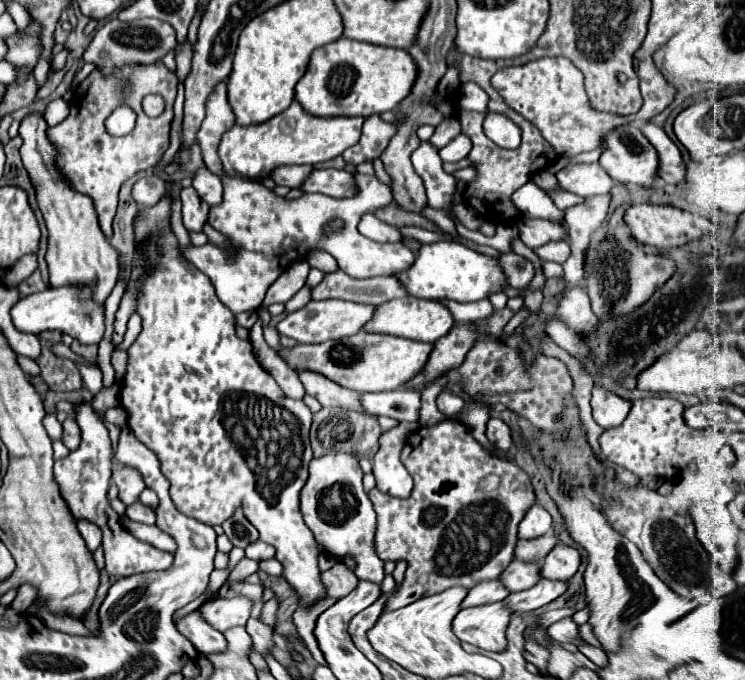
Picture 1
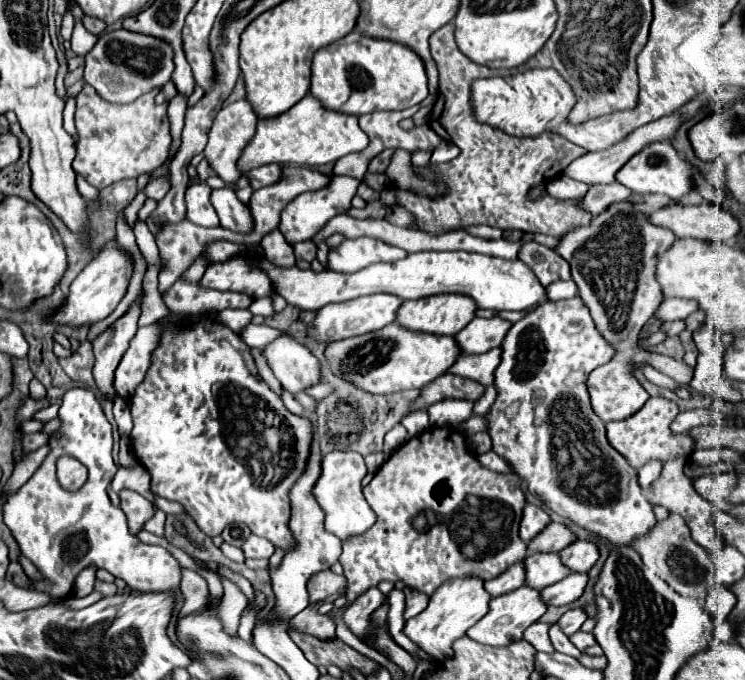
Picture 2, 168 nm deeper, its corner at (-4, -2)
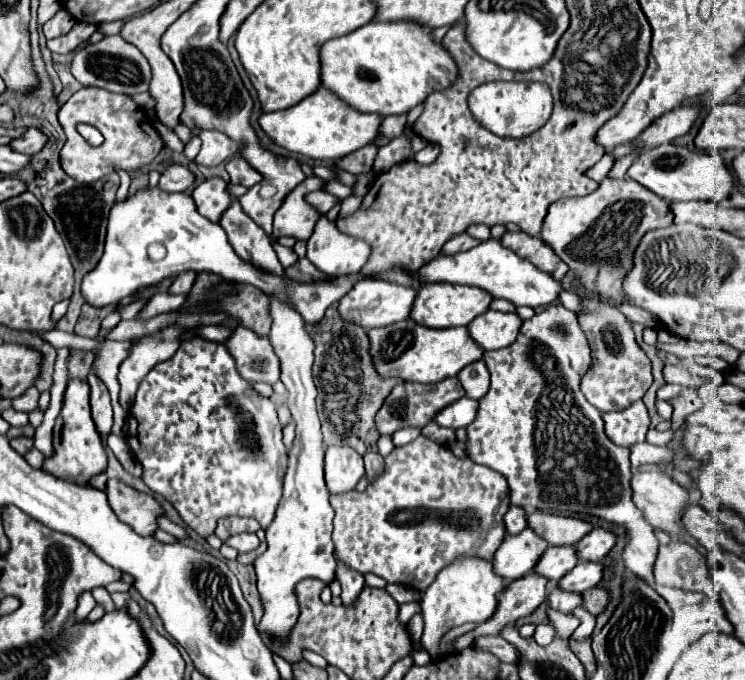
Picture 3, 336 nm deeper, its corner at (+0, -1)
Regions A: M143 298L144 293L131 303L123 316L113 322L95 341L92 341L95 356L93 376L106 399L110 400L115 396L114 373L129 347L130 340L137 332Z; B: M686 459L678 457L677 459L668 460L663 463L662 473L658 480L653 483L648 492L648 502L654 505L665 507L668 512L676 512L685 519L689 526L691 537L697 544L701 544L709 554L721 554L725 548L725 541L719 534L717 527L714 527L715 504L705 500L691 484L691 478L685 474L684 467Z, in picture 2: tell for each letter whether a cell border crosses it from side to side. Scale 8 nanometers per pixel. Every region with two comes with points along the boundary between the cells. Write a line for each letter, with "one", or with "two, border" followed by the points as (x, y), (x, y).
A: one
B: one

